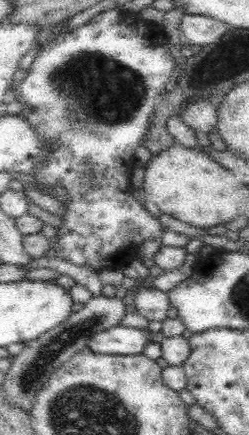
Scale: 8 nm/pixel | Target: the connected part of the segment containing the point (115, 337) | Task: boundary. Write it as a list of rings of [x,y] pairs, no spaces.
[[[112,326],[94,334],[86,344],[92,351],[102,354],[140,354],[150,344],[150,330],[132,326]]]

